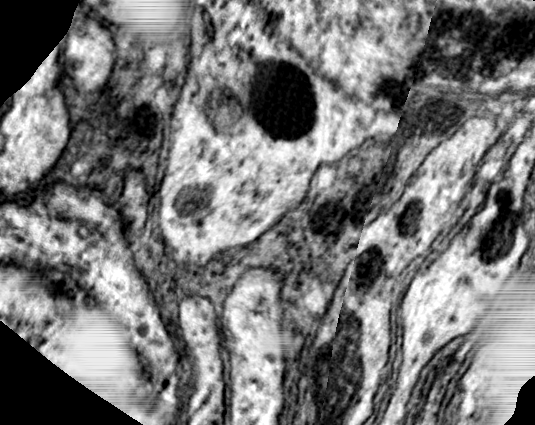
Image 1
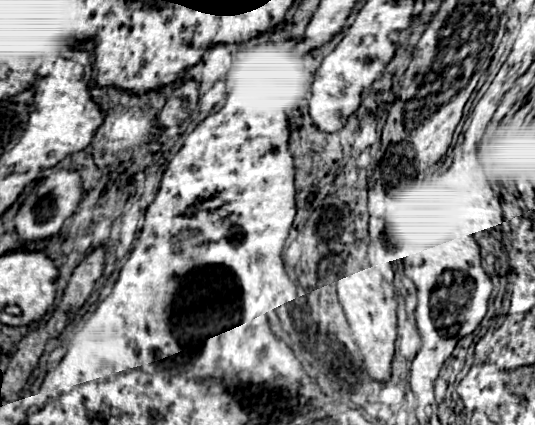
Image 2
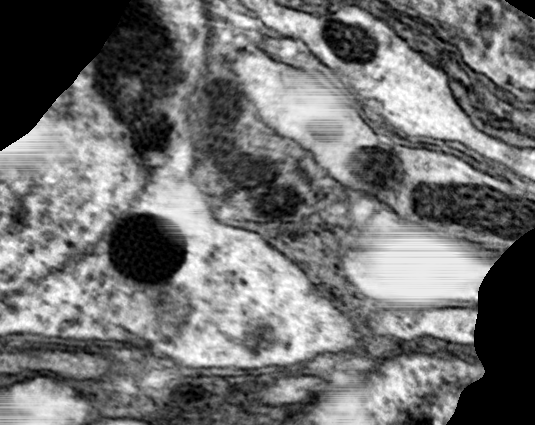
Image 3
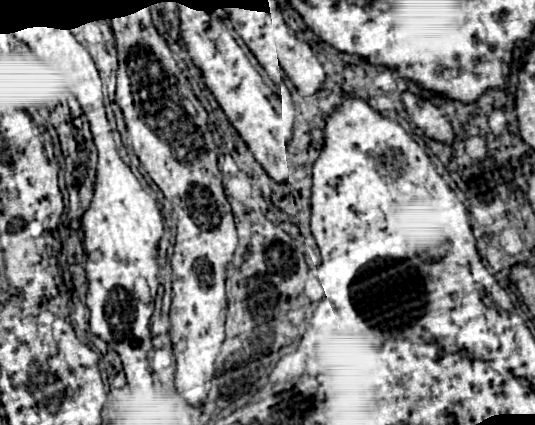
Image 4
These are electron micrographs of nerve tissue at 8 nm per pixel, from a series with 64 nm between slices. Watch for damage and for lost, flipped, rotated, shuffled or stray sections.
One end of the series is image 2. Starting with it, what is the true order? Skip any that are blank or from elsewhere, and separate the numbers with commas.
2, 3, 4, 1

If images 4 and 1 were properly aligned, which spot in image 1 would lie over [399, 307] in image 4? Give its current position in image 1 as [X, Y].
[281, 81]

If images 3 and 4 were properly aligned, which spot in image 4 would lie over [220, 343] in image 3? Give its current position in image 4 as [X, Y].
[422, 190]

